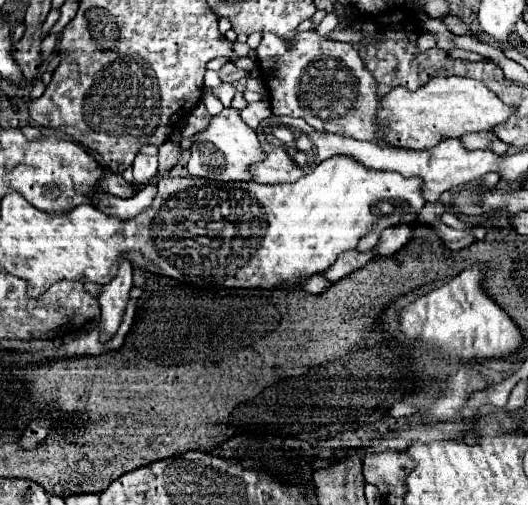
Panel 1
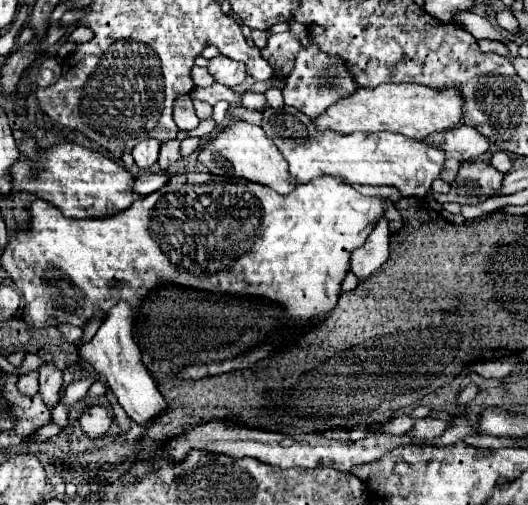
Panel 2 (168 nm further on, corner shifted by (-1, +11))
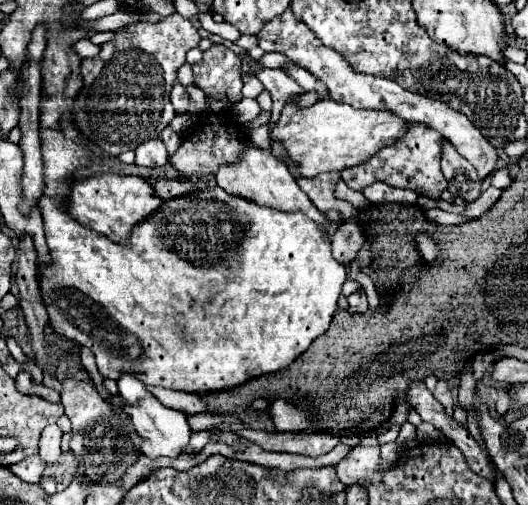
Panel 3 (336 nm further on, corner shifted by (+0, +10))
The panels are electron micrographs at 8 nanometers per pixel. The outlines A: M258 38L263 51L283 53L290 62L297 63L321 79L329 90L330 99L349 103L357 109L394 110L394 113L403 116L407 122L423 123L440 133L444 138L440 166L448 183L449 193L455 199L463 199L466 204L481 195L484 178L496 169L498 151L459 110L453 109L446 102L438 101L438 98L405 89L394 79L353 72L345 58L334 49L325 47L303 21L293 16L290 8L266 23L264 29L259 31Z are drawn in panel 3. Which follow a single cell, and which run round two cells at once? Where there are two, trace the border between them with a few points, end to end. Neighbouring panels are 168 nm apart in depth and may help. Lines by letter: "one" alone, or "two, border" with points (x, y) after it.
A: two, border (444, 140), (448, 140), (474, 166), (483, 178)

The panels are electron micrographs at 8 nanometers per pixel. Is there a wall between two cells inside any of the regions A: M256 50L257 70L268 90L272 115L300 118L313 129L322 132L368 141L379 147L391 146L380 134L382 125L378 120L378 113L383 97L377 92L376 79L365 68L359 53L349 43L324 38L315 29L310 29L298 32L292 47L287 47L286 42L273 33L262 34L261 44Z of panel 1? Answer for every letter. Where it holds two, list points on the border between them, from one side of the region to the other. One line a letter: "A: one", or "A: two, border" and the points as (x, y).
A: one

